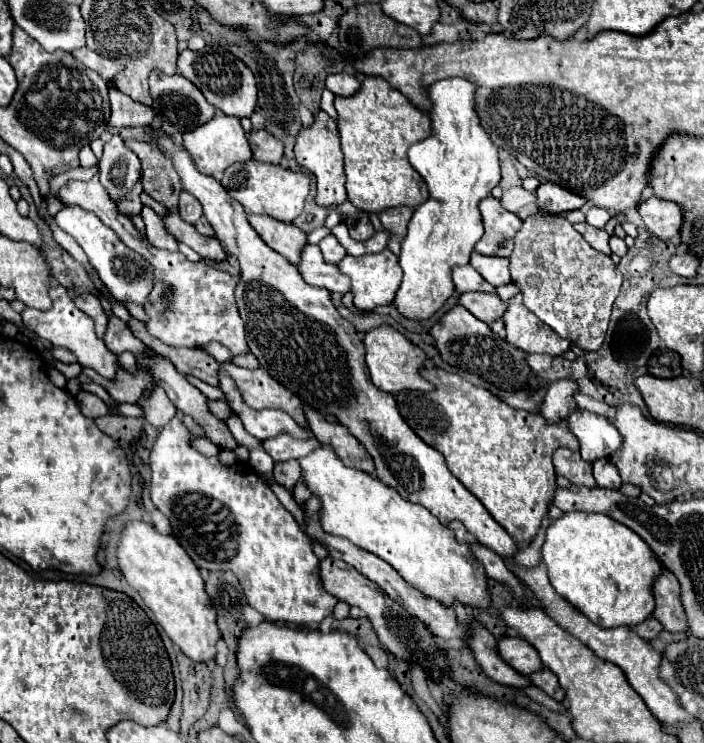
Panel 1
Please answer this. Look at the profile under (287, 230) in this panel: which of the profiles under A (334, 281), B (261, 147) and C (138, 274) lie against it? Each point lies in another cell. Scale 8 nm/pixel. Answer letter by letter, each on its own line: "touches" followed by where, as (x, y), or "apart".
A: touches (301, 253)
B: apart
C: apart

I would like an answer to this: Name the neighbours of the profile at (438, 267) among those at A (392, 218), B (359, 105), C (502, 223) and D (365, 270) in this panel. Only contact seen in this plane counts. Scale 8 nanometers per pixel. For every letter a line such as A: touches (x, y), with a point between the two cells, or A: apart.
A: touches (407, 224)
B: touches (415, 168)
C: touches (482, 221)
D: touches (401, 278)

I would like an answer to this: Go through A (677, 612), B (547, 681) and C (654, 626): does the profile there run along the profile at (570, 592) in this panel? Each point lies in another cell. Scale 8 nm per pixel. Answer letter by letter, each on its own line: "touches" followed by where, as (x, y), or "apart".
A: touches (653, 592)
B: apart
C: touches (641, 621)

